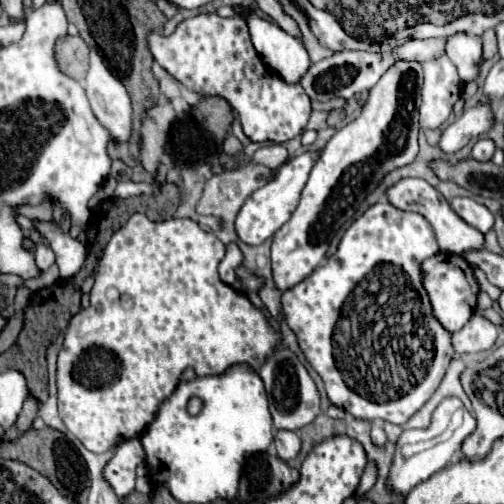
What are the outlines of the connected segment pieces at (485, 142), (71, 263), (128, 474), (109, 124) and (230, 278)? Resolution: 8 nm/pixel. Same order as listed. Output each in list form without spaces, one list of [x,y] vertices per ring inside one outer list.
[[[480,138],[472,148],[472,158],[476,160],[490,160],[494,154],[494,140],[492,138]]]
[[[40,220],[36,222],[36,230],[48,240],[50,248],[56,254],[56,264],[60,268],[62,278],[72,278],[86,258],[86,246],[66,234],[54,220]]]
[[[138,438],[120,442],[114,448],[114,456],[104,466],[104,480],[112,486],[114,494],[126,496],[134,490],[134,470],[144,460],[144,450]]]
[[[90,50],[90,68],[86,74],[84,88],[86,88],[88,100],[90,100],[92,112],[98,118],[98,122],[108,130],[110,140],[116,144],[128,142],[132,136],[132,104],[130,104],[128,92],[122,86],[122,82],[118,78],[114,78],[114,74],[104,66],[104,60],[96,50]]]
[[[230,244],[226,248],[224,260],[218,266],[218,276],[220,276],[220,280],[224,284],[234,284],[234,280],[236,280],[236,272],[234,270],[240,266],[240,262],[242,262],[242,254],[240,254],[238,246],[236,244]]]

